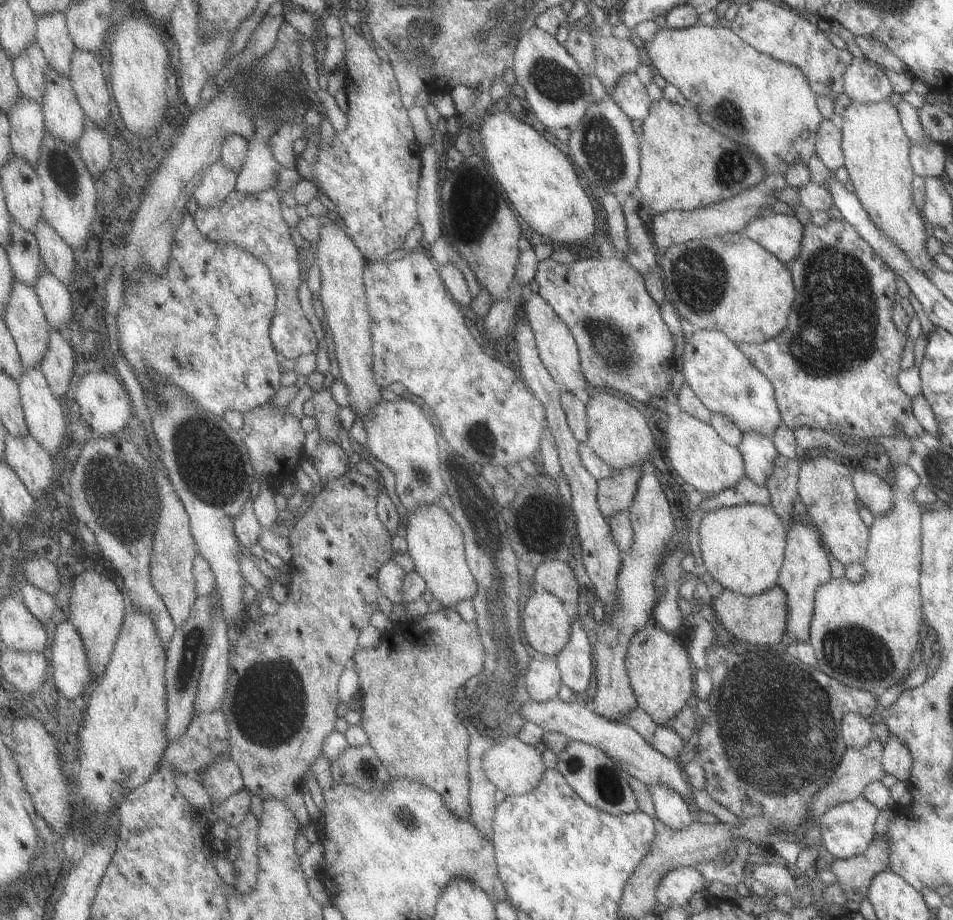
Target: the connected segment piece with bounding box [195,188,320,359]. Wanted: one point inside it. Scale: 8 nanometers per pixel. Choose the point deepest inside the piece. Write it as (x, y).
(256, 221)

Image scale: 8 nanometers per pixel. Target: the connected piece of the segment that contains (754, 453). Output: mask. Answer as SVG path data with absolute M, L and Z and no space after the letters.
M758 432L744 433L737 448L743 457L746 476L754 484L765 486L774 468L774 458L778 457L770 436L764 436Z

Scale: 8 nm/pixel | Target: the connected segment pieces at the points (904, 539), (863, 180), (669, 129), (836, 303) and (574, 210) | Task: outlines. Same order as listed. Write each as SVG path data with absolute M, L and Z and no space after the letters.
M891 464L892 468L885 477L891 482L892 508L880 516L874 516L874 522L869 527L867 558L863 563L865 576L858 583L849 582L843 577L818 586L808 638L818 658L818 670L840 680L842 684L848 684L848 687L870 690L876 695L904 680L912 656L919 647L923 622L919 580L922 572L921 516L924 507L914 499L914 492L921 485L920 475L909 464Z
M889 99L880 100L880 102L870 102L869 104L852 100L836 120L842 132L843 166L846 167L850 174L850 180L854 185L854 193L860 200L864 210L868 212L870 220L876 226L880 226L880 230L884 230L884 234L888 234L888 238L892 238L892 242L896 242L896 246L904 254L908 254L908 260L910 260L914 270L922 273L924 273L924 270L930 270L935 262L926 252L926 239L930 236L929 225L923 219L921 212L916 209L912 200L911 183L913 170L909 162L911 143L902 127L897 108Z
M665 99L652 102L648 117L642 122L640 139L640 176L636 184L640 205L649 206L656 213L695 210L730 199L766 178L756 152L718 134L700 120L700 115L693 104L679 106Z
M844 218L833 219L821 225L815 225L810 222L802 226L803 238L802 246L800 246L800 254L787 265L793 277L794 289L796 292L796 300L792 306L791 314L786 328L781 334L775 338L762 343L744 343L738 342L736 346L744 357L752 362L752 366L756 368L765 378L770 380L775 391L776 403L782 416L782 423L790 430L808 426L812 429L821 429L832 433L845 434L851 438L868 439L879 436L890 436L904 432L906 437L918 436L922 434L924 428L918 424L918 420L914 418L911 411L911 398L908 397L899 387L897 382L898 374L901 372L901 358L903 355L904 345L907 342L908 336L902 336L892 321L892 308L896 304L897 276L896 272L889 268L882 258L870 247L870 244L860 237L856 232L856 228L852 227Z
M489 109L481 118L484 158L488 158L488 166L496 170L496 178L500 178L500 184L507 191L508 201L524 221L556 245L580 244L588 248L588 252L596 250L596 210L580 186L568 155L532 126L520 124L511 113Z

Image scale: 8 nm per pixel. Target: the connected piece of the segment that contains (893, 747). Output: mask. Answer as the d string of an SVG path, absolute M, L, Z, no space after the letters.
M891 736L882 752L882 766L886 775L892 774L899 782L908 782L913 764L912 754L904 742L896 736Z

